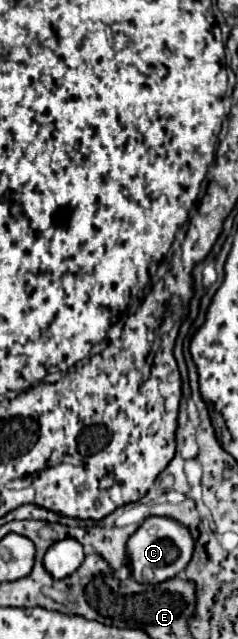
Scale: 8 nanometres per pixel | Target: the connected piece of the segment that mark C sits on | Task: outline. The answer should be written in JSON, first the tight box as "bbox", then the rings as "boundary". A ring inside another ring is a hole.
{"bbox":[127,516,193,584],"boundary":[[[149,516],[139,530],[127,542],[129,564],[133,568],[133,578],[143,584],[157,584],[177,576],[189,564],[193,556],[193,538],[187,526],[167,516]]]}

